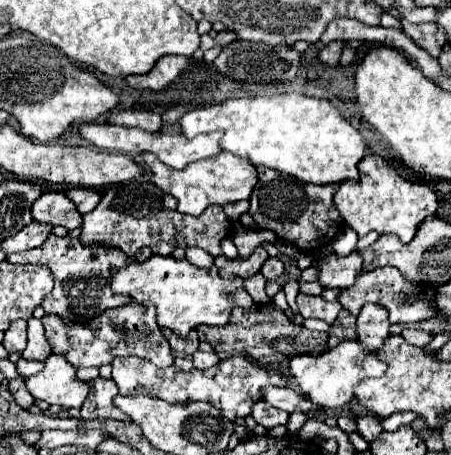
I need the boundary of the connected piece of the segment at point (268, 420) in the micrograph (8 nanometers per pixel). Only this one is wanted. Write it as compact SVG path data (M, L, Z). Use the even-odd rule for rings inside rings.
M257 401L257 403L253 405L251 417L253 417L259 425L271 429L271 427L275 427L275 425L285 425L289 413L285 413L285 411L281 411L281 409L275 409L275 407L271 407L271 405L265 405L263 401Z

